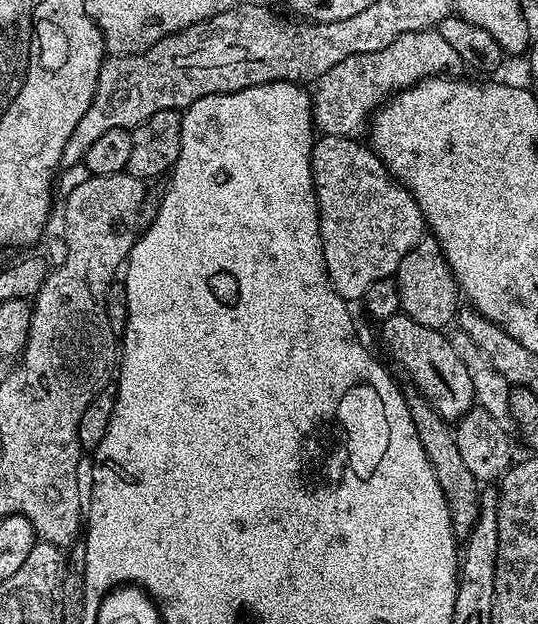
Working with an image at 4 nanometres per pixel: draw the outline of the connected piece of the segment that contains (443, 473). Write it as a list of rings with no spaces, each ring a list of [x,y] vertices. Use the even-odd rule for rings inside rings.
[[[407,388],[404,396],[408,411],[412,415],[412,423],[416,427],[416,435],[420,435],[420,447],[424,447],[424,455],[428,455],[428,459],[434,465],[436,483],[440,483],[440,491],[444,491],[444,499],[448,503],[448,511],[454,524],[455,538],[465,539],[478,518],[480,483],[474,478],[472,471],[468,471],[468,466],[460,455],[460,447],[456,447],[451,422],[442,418],[430,406],[426,396],[417,389]]]

